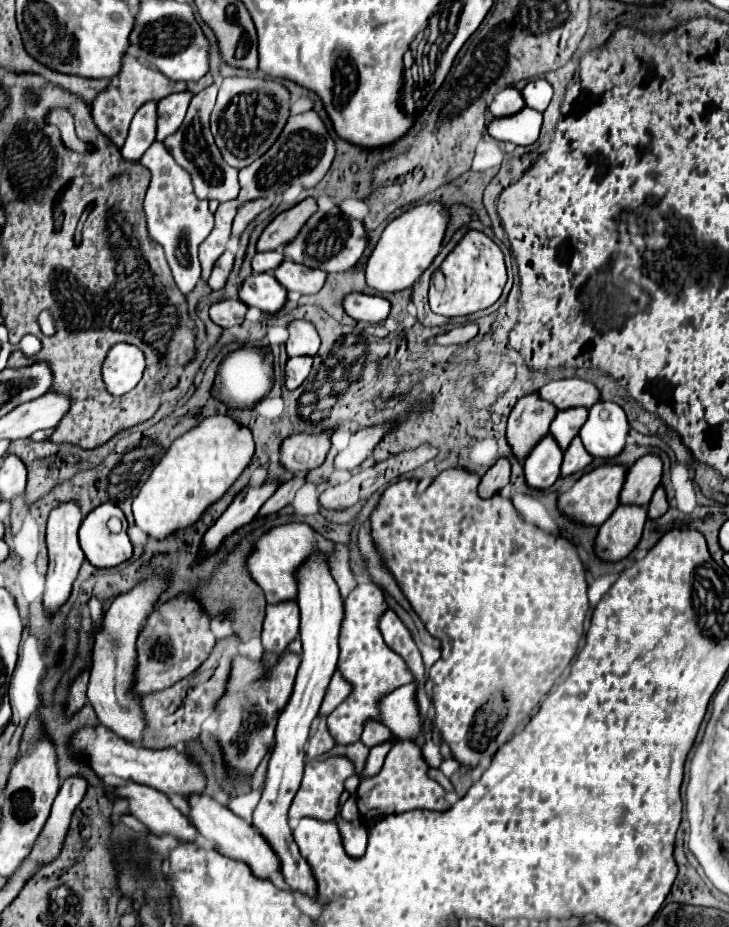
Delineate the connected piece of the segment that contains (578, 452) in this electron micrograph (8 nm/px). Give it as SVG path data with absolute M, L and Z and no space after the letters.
M576 436L572 440L572 444L568 446L568 450L564 452L564 462L562 462L562 478L576 474L580 470L584 470L586 466L590 466L592 456L586 452L586 448L582 446L582 440Z

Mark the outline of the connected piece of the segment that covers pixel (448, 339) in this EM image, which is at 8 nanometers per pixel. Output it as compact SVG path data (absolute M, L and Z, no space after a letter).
M470 322L470 324L464 324L464 326L458 326L458 328L452 328L450 332L442 334L436 338L436 342L440 346L452 346L452 344L466 344L470 342L474 336L478 334L478 324Z

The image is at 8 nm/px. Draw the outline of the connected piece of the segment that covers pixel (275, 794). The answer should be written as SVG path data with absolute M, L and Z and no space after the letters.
M316 556L312 564L308 564L308 570L304 568L304 572L300 572L300 602L298 604L302 612L302 622L300 622L300 638L302 638L302 648L304 648L302 664L296 676L296 684L294 684L290 702L278 718L276 746L272 750L272 758L268 764L266 786L264 786L262 798L254 810L254 828L262 832L262 836L272 844L272 850L280 856L284 880L294 890L300 890L316 898L316 880L312 880L312 872L308 872L308 862L298 852L298 846L292 838L292 830L288 826L286 814L288 814L290 802L302 780L304 758L306 758L304 744L310 734L310 724L320 710L322 698L326 694L328 682L338 662L338 632L342 624L344 600L338 592L334 578L330 576L330 570L324 568L324 560L320 560L320 556Z

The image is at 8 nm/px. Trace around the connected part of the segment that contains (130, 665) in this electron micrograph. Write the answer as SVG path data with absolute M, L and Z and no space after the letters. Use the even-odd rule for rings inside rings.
M146 580L138 584L124 596L118 596L104 618L102 632L96 634L94 646L94 664L90 670L90 684L88 684L88 702L94 706L98 720L108 726L112 732L122 736L128 742L140 744L142 734L148 726L142 710L142 696L136 692L136 638L140 634L140 622L148 616L148 610L162 594L164 586L156 584L156 580ZM138 694L138 696L136 696Z

